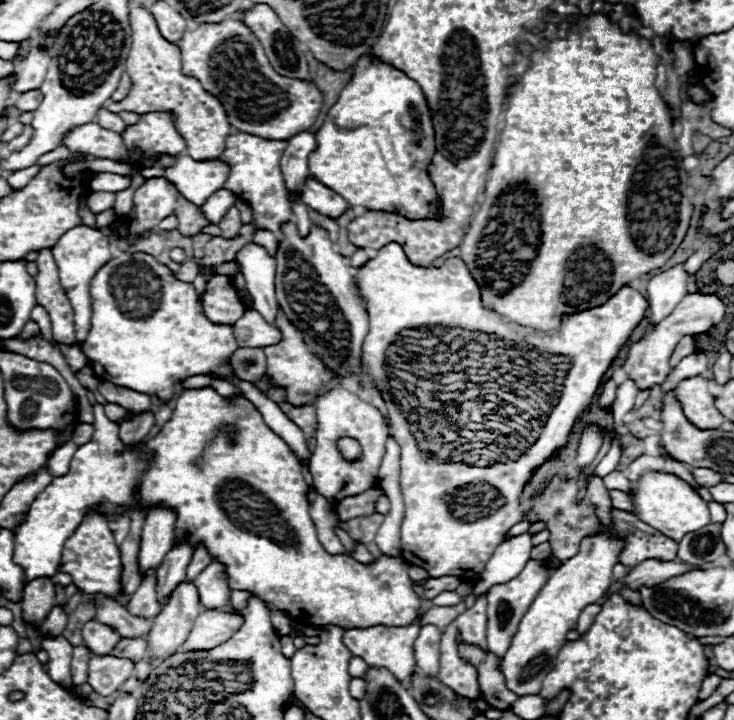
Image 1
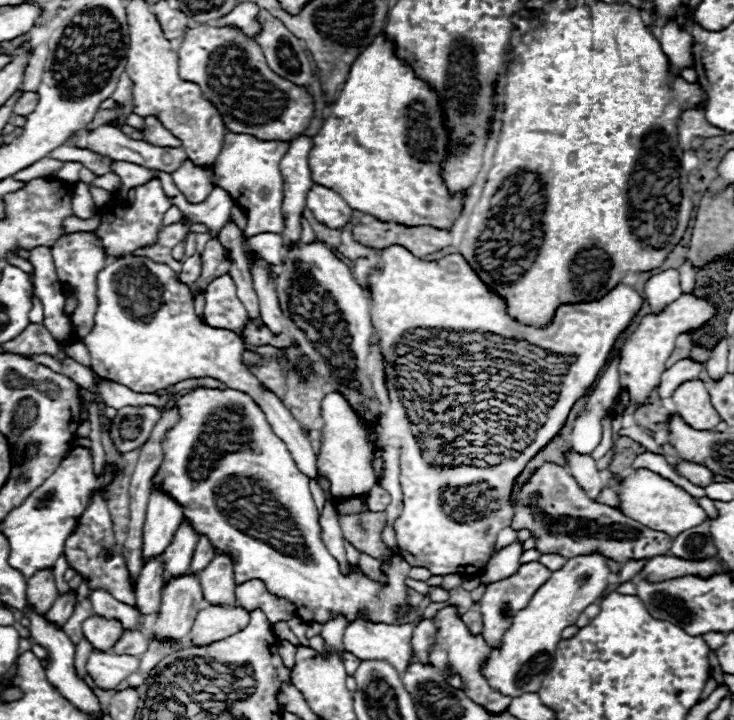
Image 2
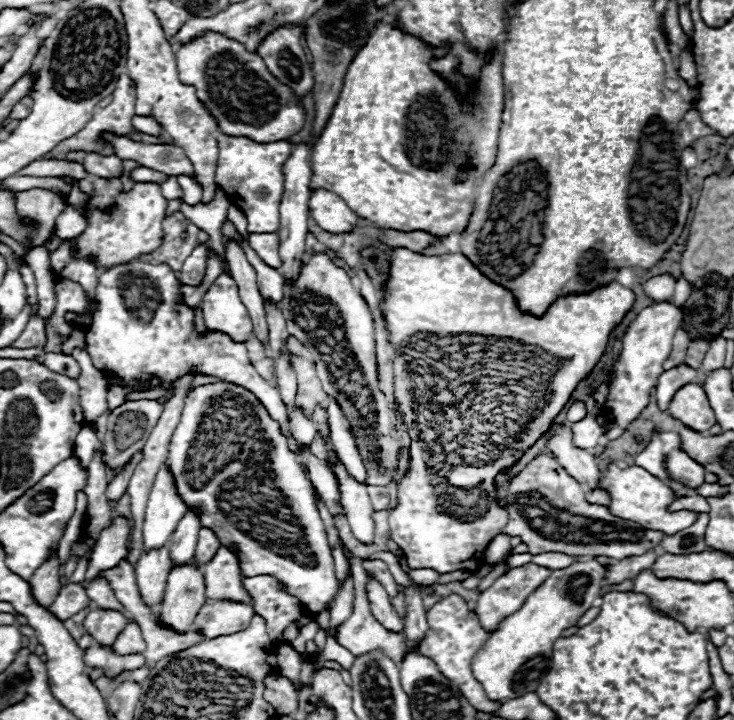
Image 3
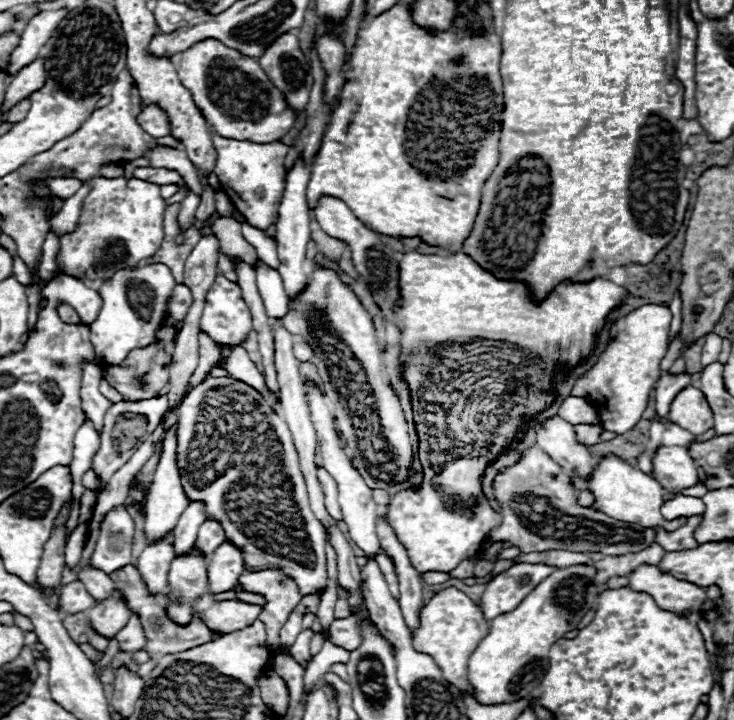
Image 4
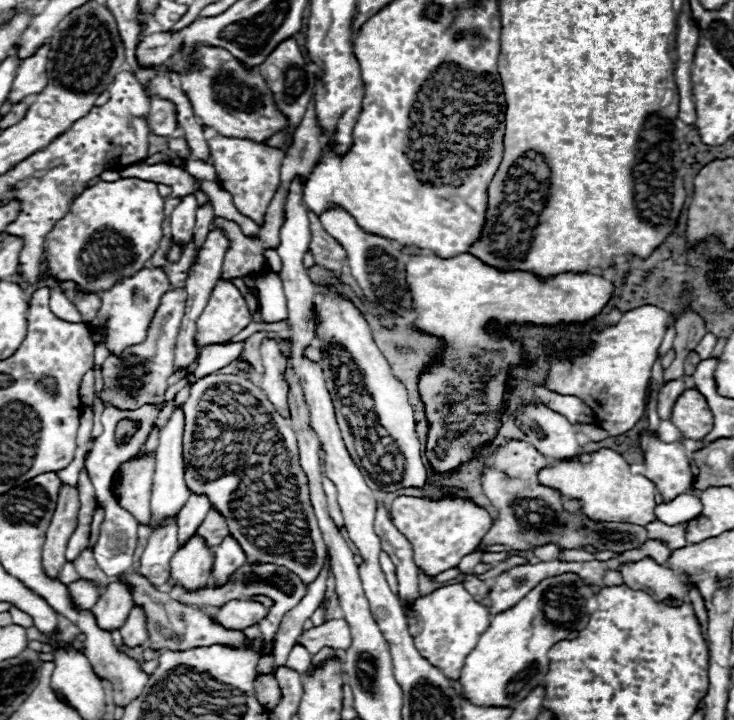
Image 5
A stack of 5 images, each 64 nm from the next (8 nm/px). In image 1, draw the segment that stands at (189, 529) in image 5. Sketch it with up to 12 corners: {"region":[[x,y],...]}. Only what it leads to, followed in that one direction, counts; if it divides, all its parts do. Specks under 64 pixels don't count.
{"region":[[174,544],[158,568],[156,592],[166,600],[186,580],[194,548]]}

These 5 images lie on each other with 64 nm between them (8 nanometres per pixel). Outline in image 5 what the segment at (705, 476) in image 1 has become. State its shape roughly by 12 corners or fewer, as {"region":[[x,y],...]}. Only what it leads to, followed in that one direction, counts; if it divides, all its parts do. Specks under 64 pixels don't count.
{"region":[[640,434],[644,476],[662,504],[692,488],[686,450]]}

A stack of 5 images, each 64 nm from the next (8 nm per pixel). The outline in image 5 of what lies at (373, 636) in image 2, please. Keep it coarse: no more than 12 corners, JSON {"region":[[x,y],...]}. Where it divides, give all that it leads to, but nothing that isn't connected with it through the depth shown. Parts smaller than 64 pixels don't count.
{"region":[[346,620],[304,630],[296,644],[312,656],[322,648],[346,650],[352,642]]}

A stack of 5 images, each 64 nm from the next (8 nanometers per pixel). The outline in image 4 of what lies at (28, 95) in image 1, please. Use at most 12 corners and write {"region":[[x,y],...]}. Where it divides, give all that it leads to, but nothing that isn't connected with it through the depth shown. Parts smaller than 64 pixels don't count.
{"region":[[28,98],[8,110],[6,122],[16,124],[30,108]]}

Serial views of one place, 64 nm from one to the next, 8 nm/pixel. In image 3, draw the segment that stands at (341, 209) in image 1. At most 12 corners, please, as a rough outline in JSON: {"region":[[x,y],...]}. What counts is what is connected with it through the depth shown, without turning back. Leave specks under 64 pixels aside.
{"region":[[326,190],[310,196],[312,218],[332,234],[350,234],[358,216]]}

